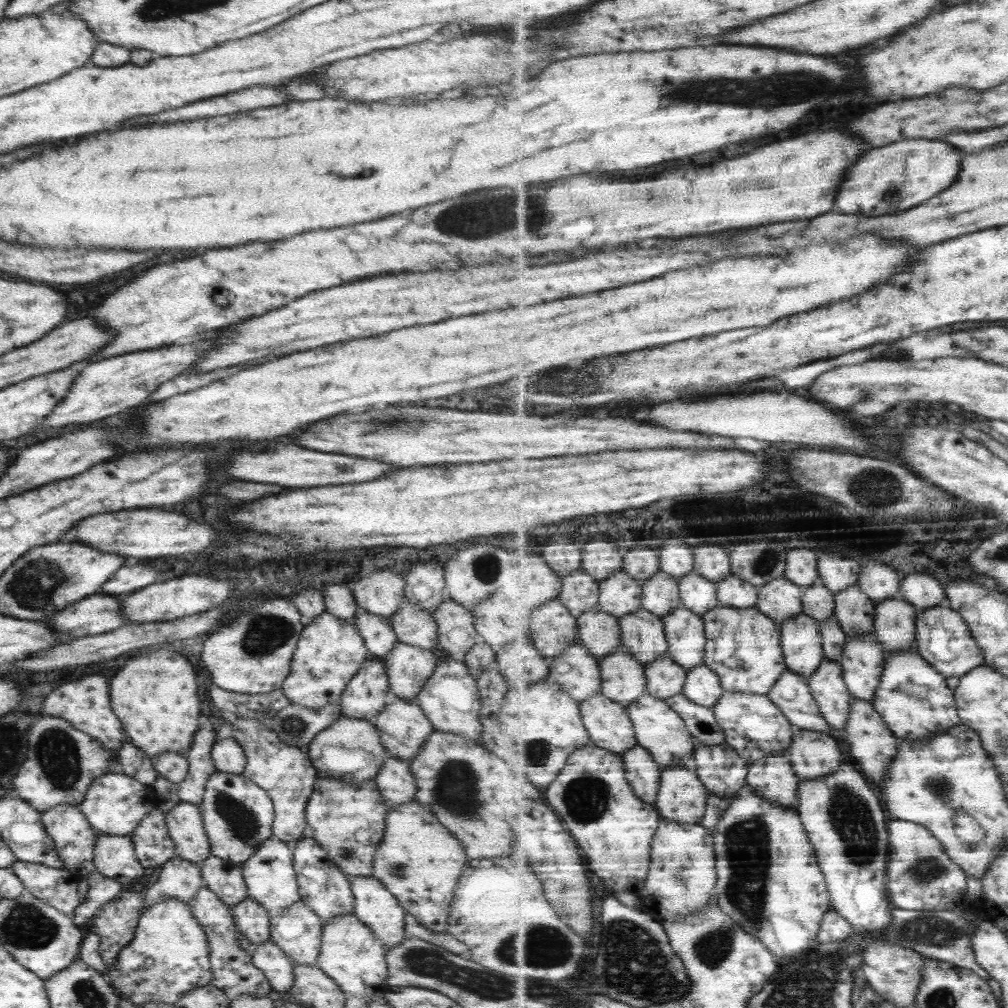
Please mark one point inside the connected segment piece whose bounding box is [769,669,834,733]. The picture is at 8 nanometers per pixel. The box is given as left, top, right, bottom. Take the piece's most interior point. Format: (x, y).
(793, 693)

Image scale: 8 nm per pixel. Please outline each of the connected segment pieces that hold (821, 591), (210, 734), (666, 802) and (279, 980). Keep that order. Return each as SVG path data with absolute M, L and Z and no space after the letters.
M821 581L807 589L804 597L805 614L819 622L830 621L837 614L837 598Z
M212 724L199 725L192 746L185 753L189 762L187 775L182 782L176 785L165 778L151 783L158 796L174 793L178 795L180 801L196 806L200 805L205 793L206 782L215 771L211 750L217 739L217 732Z
M679 762L664 768L657 806L663 820L702 824L709 795L709 789L699 775Z
M268 940L253 947L251 959L256 968L259 968L270 983L271 990L288 992L294 984L293 962L288 955Z

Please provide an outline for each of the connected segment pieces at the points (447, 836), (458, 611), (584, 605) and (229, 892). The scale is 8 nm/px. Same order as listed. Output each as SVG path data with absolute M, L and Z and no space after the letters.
M413 799L410 803L390 808L386 814L386 826L382 841L378 844L372 876L376 878L394 898L398 899L400 906L407 914L411 914L418 924L425 926L432 932L447 932L447 920L450 914L450 905L454 900L454 888L462 874L466 862L470 862L464 854L462 844L442 825L428 808L422 807Z
M446 597L433 615L437 624L438 648L452 659L462 661L479 640L473 614L469 609Z
M581 568L579 571L564 577L563 588L559 599L566 603L574 616L580 618L587 610L599 606L601 601L601 581L588 570Z
M211 854L200 863L203 883L231 908L247 897L242 866Z

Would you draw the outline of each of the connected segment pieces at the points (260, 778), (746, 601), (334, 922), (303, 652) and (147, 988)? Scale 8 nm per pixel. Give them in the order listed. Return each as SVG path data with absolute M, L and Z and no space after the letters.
M254 718L232 720L234 724L233 737L244 749L246 766L242 772L244 778L249 778L262 790L268 793L274 807L272 824L273 837L292 846L305 835L307 824L305 808L309 796L317 782L317 767L314 767L309 753L304 753L297 746L290 746L281 741L280 735L268 724L262 724Z
M733 574L718 585L719 602L722 604L736 608L757 607L761 589L741 575Z
M353 912L328 918L327 923L322 927L322 937L320 940L320 955L318 955L316 964L330 977L334 982L349 996L358 996L368 999L383 999L383 993L390 986L386 982L388 976L386 947L376 939L376 935L365 925L360 922Z
M324 611L309 622L305 621L305 627L302 629L293 653L290 673L283 681L281 689L290 703L294 702L308 708L322 708L330 702L337 702L350 679L367 659L368 653L364 639L360 636L354 623L346 622L343 618Z
M165 896L142 912L135 938L132 938L132 942L124 946L116 957L117 969L109 969L98 953L99 948L98 934L85 933L78 959L90 968L103 972L123 998L140 1007L147 1000L176 1004L183 994L199 986L206 986L213 977L208 937L193 915L190 905L180 902L177 898Z

